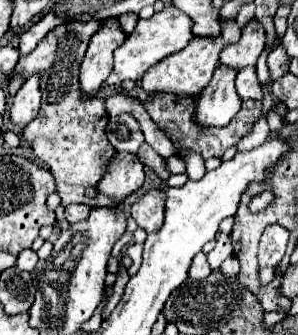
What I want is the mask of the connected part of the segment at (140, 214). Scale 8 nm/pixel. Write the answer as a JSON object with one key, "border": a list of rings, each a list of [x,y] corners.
{"border":[[[150,189],[132,205],[132,219],[148,233],[158,231],[164,223],[164,191]]]}

